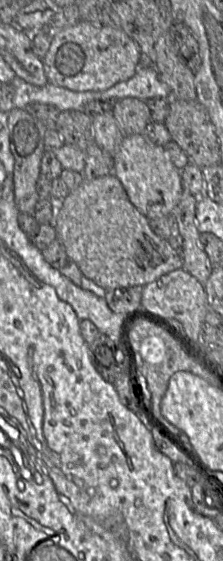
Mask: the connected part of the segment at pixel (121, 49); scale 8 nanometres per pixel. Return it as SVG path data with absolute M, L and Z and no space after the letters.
M83 20L71 27L53 30L43 65L48 82L76 92L105 91L129 80L141 65L138 44L120 28Z

